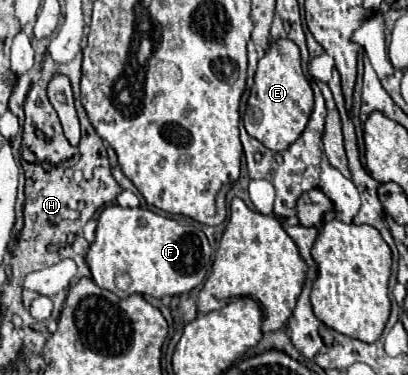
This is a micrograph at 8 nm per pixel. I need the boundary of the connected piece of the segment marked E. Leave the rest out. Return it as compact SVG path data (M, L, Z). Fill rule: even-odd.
M286 38L276 40L266 50L266 56L258 60L254 86L250 88L246 112L242 118L246 132L274 152L286 150L304 132L312 106L314 106L314 94L300 66L298 46Z

